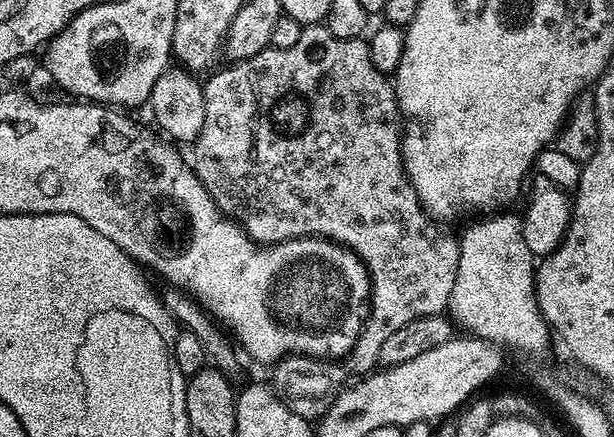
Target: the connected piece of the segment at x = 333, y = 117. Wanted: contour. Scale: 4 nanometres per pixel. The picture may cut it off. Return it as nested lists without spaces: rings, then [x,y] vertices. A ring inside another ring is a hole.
[[[309,25],[304,28],[299,37],[299,41],[295,41],[295,45],[291,45],[291,49],[279,49],[272,45],[265,48],[264,51],[260,51],[255,57],[250,59],[242,59],[236,65],[237,67],[229,67],[226,71],[222,69],[216,70],[204,84],[205,89],[205,108],[207,109],[207,117],[203,123],[203,129],[201,130],[200,137],[197,138],[195,144],[195,150],[197,150],[197,163],[195,159],[195,170],[199,181],[207,189],[207,193],[211,193],[211,197],[215,201],[215,205],[220,211],[225,214],[229,219],[233,219],[243,228],[245,232],[254,239],[256,243],[262,245],[272,245],[275,243],[282,243],[288,239],[298,239],[304,235],[320,235],[324,238],[334,240],[346,247],[351,251],[356,251],[361,256],[361,262],[365,264],[369,269],[369,277],[371,280],[371,306],[369,308],[369,318],[365,320],[365,328],[361,331],[361,335],[357,339],[357,344],[353,347],[353,350],[345,356],[343,360],[343,366],[349,371],[354,371],[355,376],[364,377],[370,374],[380,364],[381,361],[381,350],[383,345],[387,342],[387,337],[391,337],[392,334],[397,333],[400,329],[405,328],[411,323],[411,321],[418,320],[419,317],[440,315],[442,314],[449,305],[449,298],[451,297],[451,291],[455,289],[455,277],[458,276],[459,269],[459,253],[461,252],[461,245],[456,234],[448,235],[448,233],[441,229],[440,224],[434,223],[435,225],[429,225],[430,218],[428,212],[422,206],[420,199],[414,191],[412,191],[409,183],[408,174],[404,168],[404,155],[401,151],[401,140],[403,138],[403,116],[397,106],[397,92],[394,84],[389,83],[387,80],[386,72],[379,70],[373,63],[373,58],[369,52],[368,42],[364,38],[360,39],[344,39],[343,37],[335,37],[335,33],[329,32],[328,27],[324,25]]]

